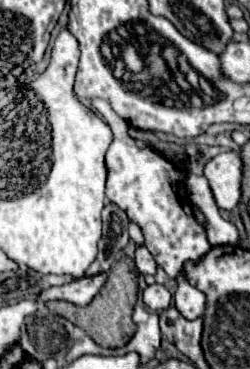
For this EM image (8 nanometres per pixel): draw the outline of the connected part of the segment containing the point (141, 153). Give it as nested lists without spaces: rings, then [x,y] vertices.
[[[96,98],[92,100],[92,106],[104,116],[114,134],[114,140],[106,154],[106,166],[108,166],[106,198],[120,210],[124,210],[130,222],[142,228],[148,252],[154,256],[156,264],[164,268],[164,272],[170,278],[178,282],[174,294],[174,306],[184,318],[194,320],[204,314],[206,300],[198,288],[192,288],[192,284],[188,284],[188,278],[184,276],[184,264],[188,260],[200,260],[200,256],[206,256],[206,252],[212,246],[206,240],[204,228],[196,224],[196,218],[192,214],[190,198],[186,192],[188,174],[160,152],[148,146],[138,146],[136,140],[128,134],[126,120],[122,120],[114,110],[110,110],[110,104],[106,100]]]

